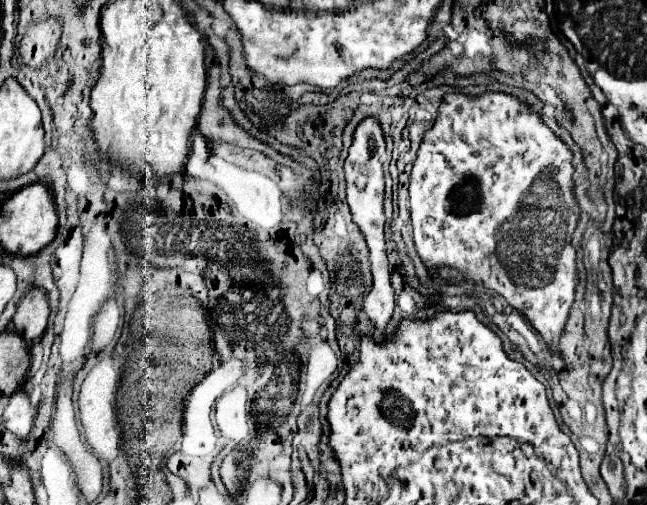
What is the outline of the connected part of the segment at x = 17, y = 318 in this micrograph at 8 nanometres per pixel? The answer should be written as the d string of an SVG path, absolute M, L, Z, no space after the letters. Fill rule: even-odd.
M31 288L27 296L17 304L17 314L13 316L13 324L17 334L31 344L45 332L47 318L49 318L47 294L43 292L43 288Z

